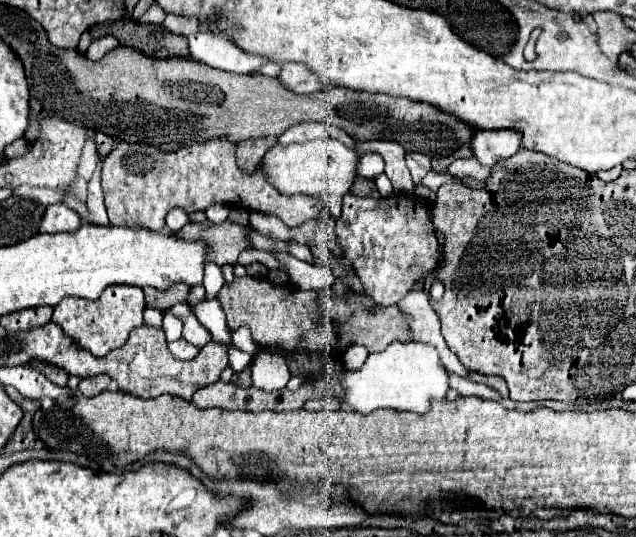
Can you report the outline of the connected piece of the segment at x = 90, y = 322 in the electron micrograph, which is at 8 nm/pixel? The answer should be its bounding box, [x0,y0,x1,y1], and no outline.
[52,286,144,356]

